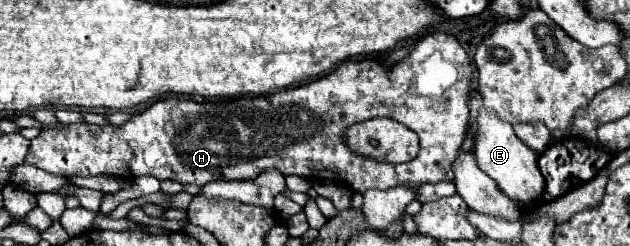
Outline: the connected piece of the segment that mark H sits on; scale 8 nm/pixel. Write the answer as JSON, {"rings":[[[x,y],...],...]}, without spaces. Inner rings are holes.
{"rings":[[[433,31],[417,39],[409,57],[395,67],[387,69],[371,59],[341,63],[335,71],[317,81],[301,87],[285,89],[273,95],[259,97],[235,97],[223,101],[191,101],[179,97],[165,97],[155,101],[143,113],[133,115],[123,125],[61,125],[39,133],[27,151],[25,163],[31,163],[57,177],[95,177],[117,175],[139,177],[153,175],[157,179],[173,179],[179,183],[205,185],[215,179],[227,181],[253,181],[267,169],[279,169],[283,175],[301,175],[315,181],[341,179],[353,191],[363,193],[369,189],[391,189],[397,185],[419,187],[423,183],[453,181],[453,161],[461,153],[461,145],[469,129],[469,99],[471,99],[471,61],[459,41],[443,31]],[[391,117],[419,135],[421,157],[405,163],[405,175],[397,177],[397,169],[391,163],[379,163],[363,155],[355,155],[343,135],[347,127],[373,119]]]}

